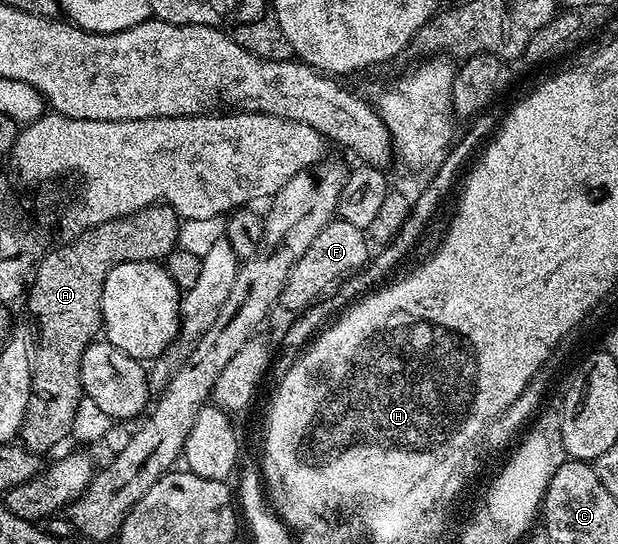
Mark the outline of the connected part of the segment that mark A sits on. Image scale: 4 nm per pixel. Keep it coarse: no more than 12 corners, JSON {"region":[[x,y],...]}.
{"region":[[167,205],[111,219],[35,264],[28,451],[72,435],[106,273],[177,250]]}

